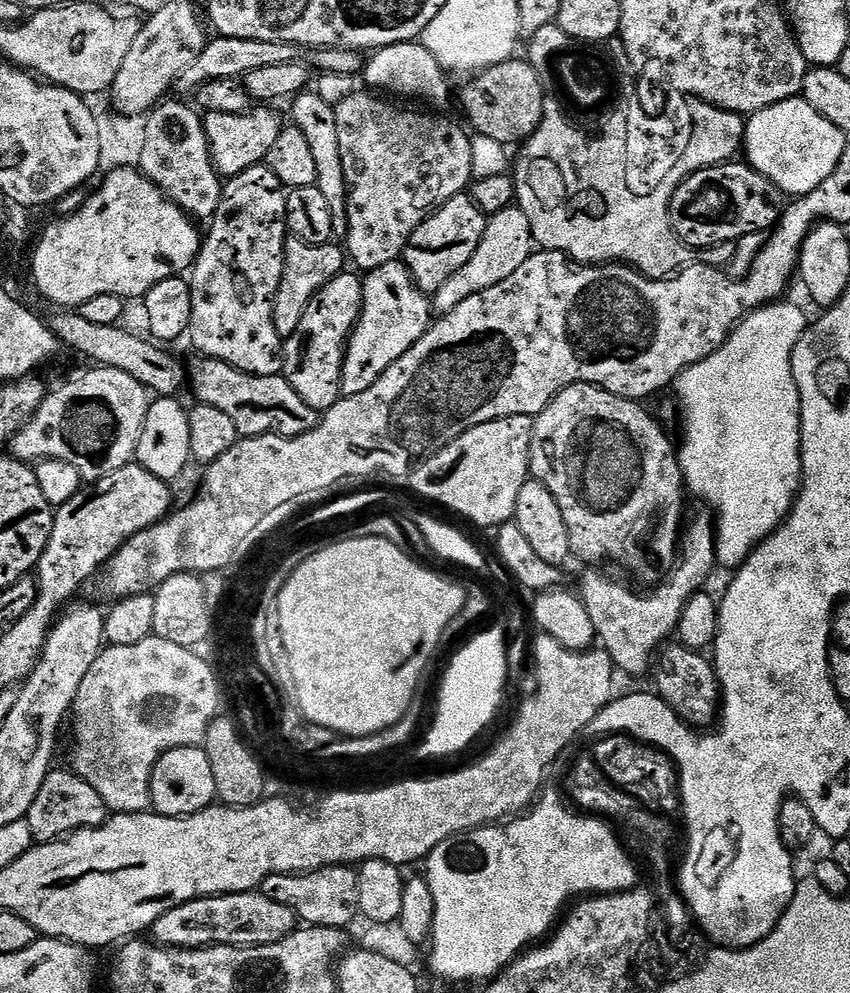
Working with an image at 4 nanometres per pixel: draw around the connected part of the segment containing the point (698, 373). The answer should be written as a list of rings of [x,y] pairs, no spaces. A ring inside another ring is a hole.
[[[777,302],[769,304],[756,311],[748,313],[739,324],[732,330],[727,342],[721,346],[710,358],[690,366],[676,379],[674,393],[680,399],[680,412],[684,415],[684,445],[679,445],[680,468],[684,471],[684,482],[689,493],[701,496],[714,513],[714,527],[716,530],[716,562],[721,569],[735,570],[747,560],[748,555],[785,520],[796,502],[796,494],[800,491],[800,395],[796,379],[792,373],[792,355],[794,346],[804,336],[810,327],[810,320],[804,317],[804,312],[796,304],[784,304]]]

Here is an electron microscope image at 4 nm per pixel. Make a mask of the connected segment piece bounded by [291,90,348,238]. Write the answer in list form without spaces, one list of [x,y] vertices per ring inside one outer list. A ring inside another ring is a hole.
[[[305,90],[291,101],[291,123],[302,134],[306,134],[306,143],[314,154],[314,163],[318,169],[315,186],[322,190],[332,215],[332,234],[336,238],[347,237],[348,234],[348,183],[346,170],[342,170],[342,150],[338,146],[338,118],[335,107],[326,102],[314,90]],[[340,236],[340,237],[339,237]]]

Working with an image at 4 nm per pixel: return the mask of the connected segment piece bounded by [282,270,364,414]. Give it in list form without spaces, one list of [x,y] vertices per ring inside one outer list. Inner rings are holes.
[[[345,270],[338,273],[306,306],[306,314],[302,314],[302,322],[298,322],[298,330],[283,341],[282,355],[284,370],[282,375],[298,390],[298,398],[306,402],[315,412],[328,412],[342,399],[340,383],[342,382],[342,366],[344,351],[348,349],[348,340],[360,320],[364,305],[364,282],[355,271]]]

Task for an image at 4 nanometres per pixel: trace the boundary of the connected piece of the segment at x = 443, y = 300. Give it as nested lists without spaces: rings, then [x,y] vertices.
[[[519,206],[487,217],[484,233],[478,242],[478,250],[470,254],[470,262],[466,262],[462,270],[450,274],[450,278],[446,278],[443,286],[434,293],[435,311],[443,314],[454,310],[454,306],[466,302],[466,298],[482,290],[490,290],[490,286],[498,282],[506,282],[506,278],[510,278],[510,274],[514,274],[514,270],[518,270],[518,266],[522,266],[522,262],[526,262],[526,258],[530,258],[533,251],[534,241],[530,222],[526,222],[526,214]]]

